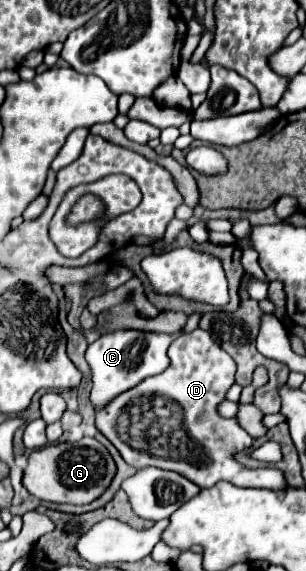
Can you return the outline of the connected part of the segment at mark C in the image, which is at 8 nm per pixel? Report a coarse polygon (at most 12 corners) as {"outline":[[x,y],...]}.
{"outline":[[116,329],[86,349],[94,407],[170,365],[176,333]]}

